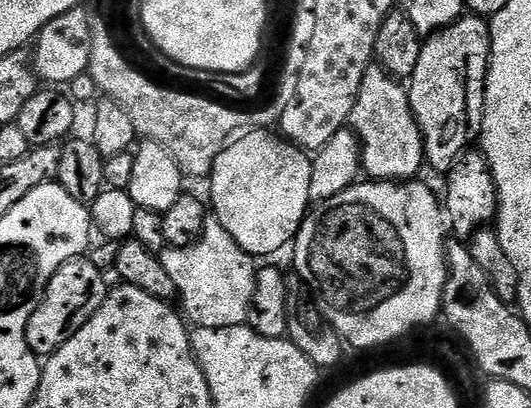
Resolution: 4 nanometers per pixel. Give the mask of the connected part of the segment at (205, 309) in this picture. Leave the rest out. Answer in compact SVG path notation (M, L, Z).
M207 218L204 233L196 242L187 247L167 246L161 252L160 258L168 277L172 277L172 285L178 290L177 302L182 302L180 311L194 327L204 329L228 329L243 326L250 317L250 302L254 292L254 277L256 274L255 256L249 255L245 249L220 225L216 218Z

